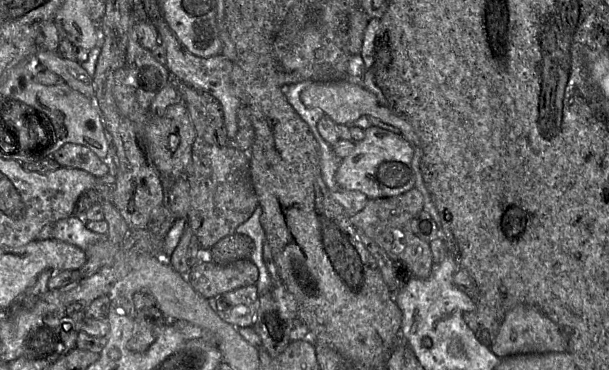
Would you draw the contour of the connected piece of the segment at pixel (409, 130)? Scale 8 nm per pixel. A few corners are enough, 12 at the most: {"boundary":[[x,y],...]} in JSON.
{"boundary":[[358,81],[312,82],[307,107],[336,124],[373,116],[398,128],[422,151],[410,123]]}

